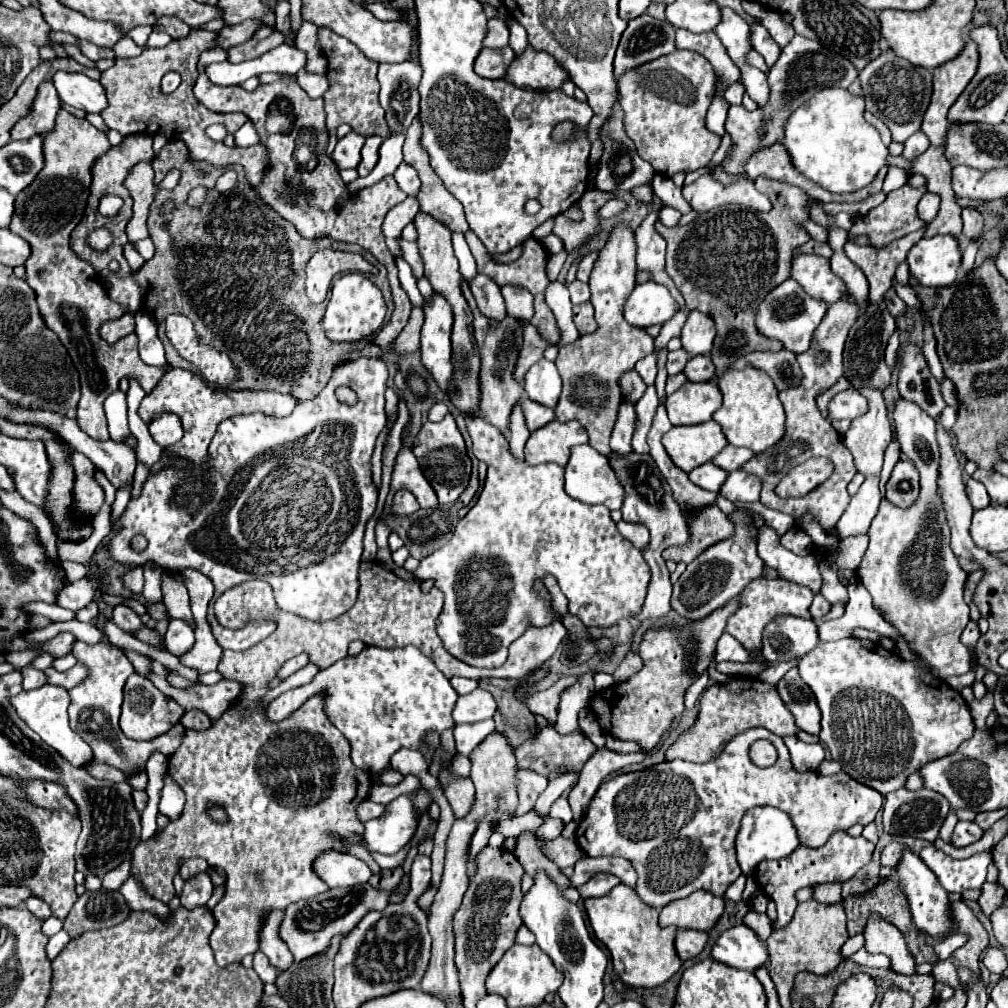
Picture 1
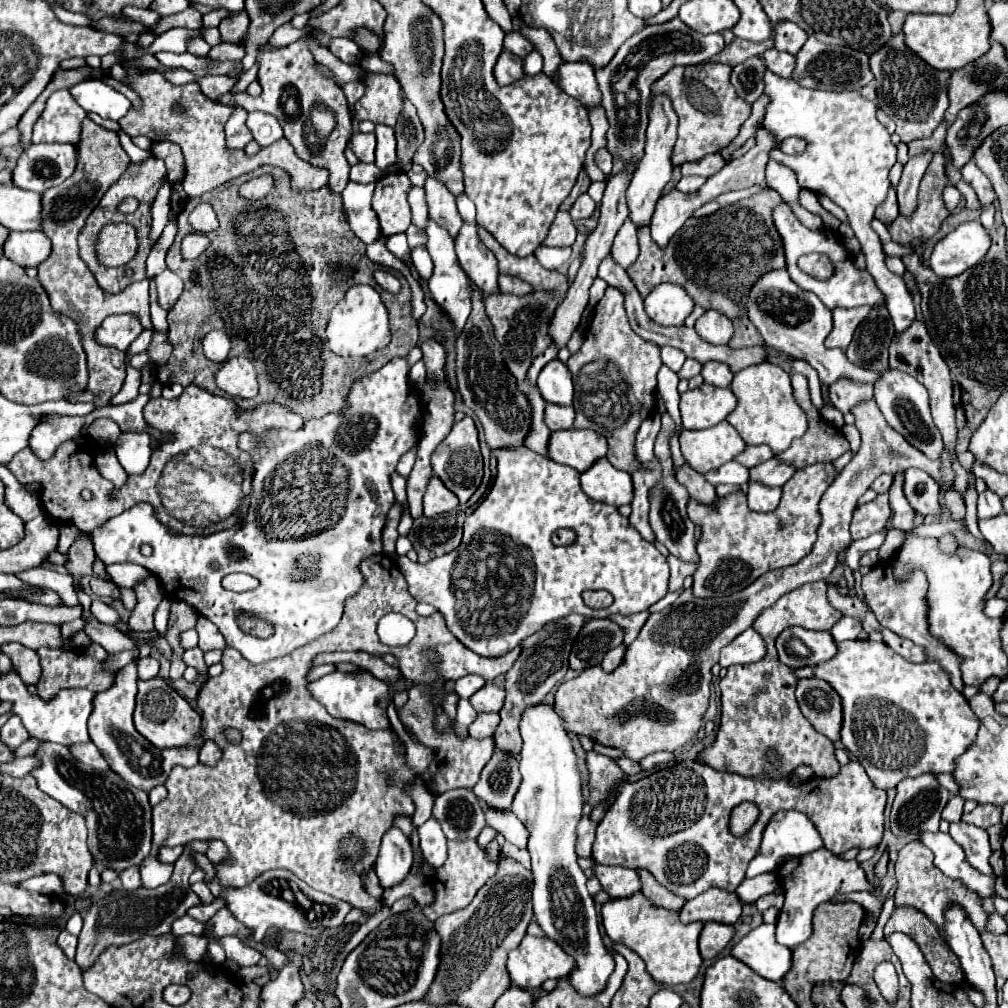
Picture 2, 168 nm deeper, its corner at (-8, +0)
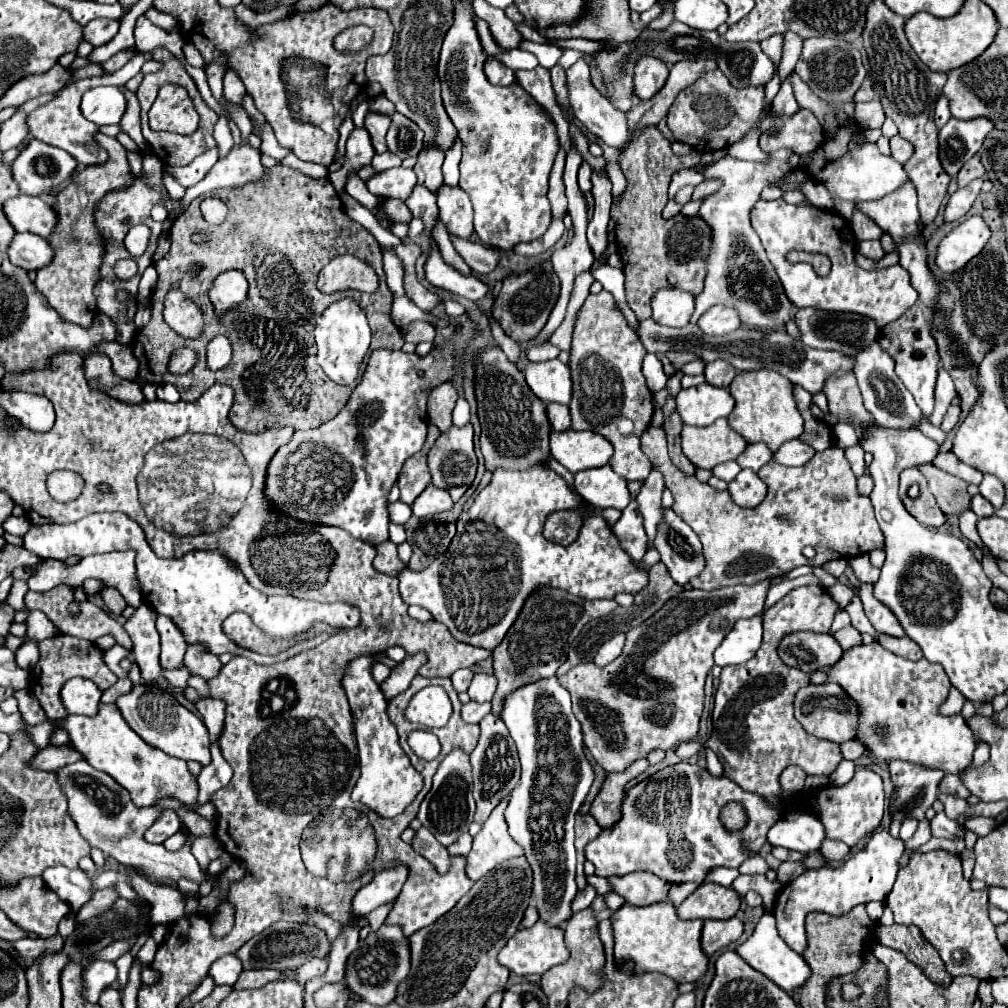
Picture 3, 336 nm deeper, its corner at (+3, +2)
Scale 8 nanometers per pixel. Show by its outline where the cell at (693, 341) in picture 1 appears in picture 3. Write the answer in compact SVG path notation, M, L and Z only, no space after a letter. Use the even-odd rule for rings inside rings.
M715 305L715 307L707 309L699 317L697 325L705 335L727 335L741 327L735 309L727 309L723 305Z

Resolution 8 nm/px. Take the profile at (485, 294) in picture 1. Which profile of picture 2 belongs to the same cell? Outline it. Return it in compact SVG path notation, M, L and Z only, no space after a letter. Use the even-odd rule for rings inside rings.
M462 223L464 225L456 235L460 267L470 275L474 283L478 283L480 291L498 293L498 263L494 253L480 241L478 223Z

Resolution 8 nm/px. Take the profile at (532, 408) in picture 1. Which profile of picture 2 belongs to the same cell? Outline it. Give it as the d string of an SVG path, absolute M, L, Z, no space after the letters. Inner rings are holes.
M546 405L546 425L550 431L560 431L560 429L570 429L574 425L574 407L562 407L562 405Z

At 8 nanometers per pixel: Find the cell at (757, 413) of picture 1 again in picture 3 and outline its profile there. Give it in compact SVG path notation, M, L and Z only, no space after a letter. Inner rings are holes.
M755 369L747 373L737 373L729 385L729 393L735 399L735 409L729 415L729 427L739 433L747 443L765 443L771 451L779 449L785 441L797 439L803 433L803 419L795 409L791 395L791 381L771 373L771 369Z

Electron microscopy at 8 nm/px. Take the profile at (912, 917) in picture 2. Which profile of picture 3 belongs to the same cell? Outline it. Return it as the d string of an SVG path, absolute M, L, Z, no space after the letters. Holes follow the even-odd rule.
M877 923L873 935L879 943L883 943L887 947L895 947L901 953L905 953L905 957L909 961L913 961L917 967L921 967L923 973L931 981L941 983L941 985L951 983L951 975L945 971L945 965L943 965L941 957L937 955L935 947L923 937L919 927L915 927L915 925L897 925L897 923L887 927L887 925Z

